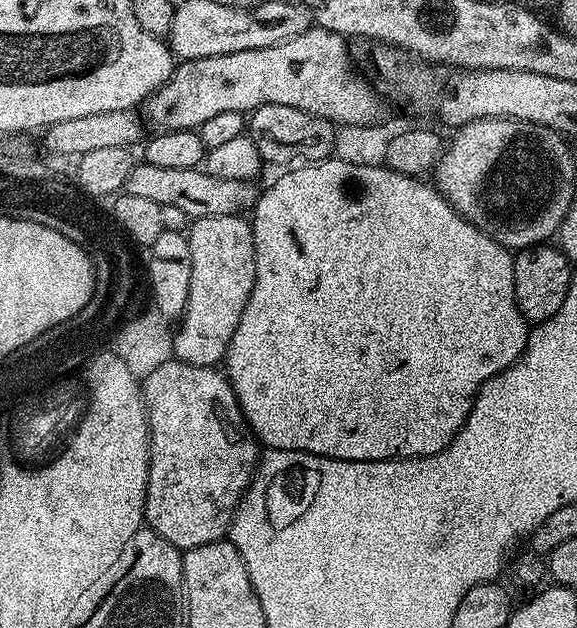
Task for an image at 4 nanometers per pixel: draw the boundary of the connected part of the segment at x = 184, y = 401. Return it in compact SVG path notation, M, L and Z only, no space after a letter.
M169 360L144 378L140 393L146 400L146 420L150 427L145 525L183 552L219 541L229 531L234 511L260 461L259 443L242 415L229 378L213 366Z

